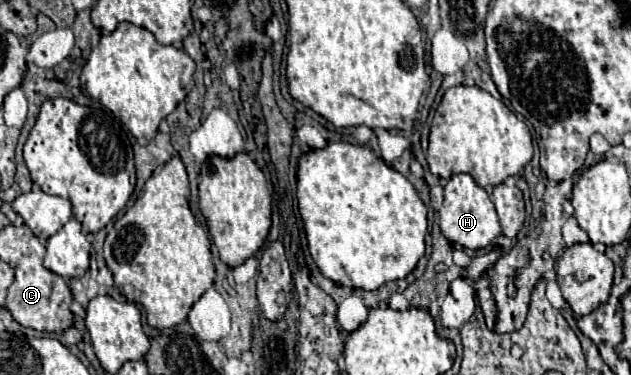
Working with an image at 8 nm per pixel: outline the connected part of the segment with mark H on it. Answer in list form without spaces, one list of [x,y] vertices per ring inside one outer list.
[[[455,174],[447,182],[445,200],[439,208],[439,228],[449,242],[457,242],[469,250],[481,250],[501,234],[499,218],[487,190],[477,186],[477,182],[469,174]]]

